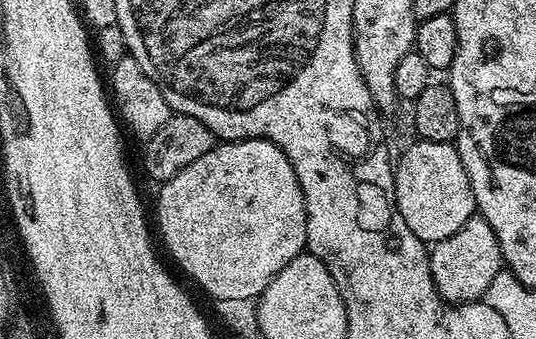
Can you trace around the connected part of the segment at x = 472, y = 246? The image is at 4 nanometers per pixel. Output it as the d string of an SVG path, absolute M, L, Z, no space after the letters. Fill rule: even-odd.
M475 214L452 234L429 249L430 269L438 293L448 304L472 304L481 301L488 285L498 272L503 271L504 261L496 230L488 226L483 216Z

